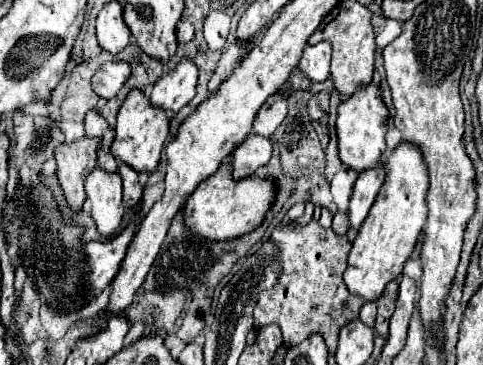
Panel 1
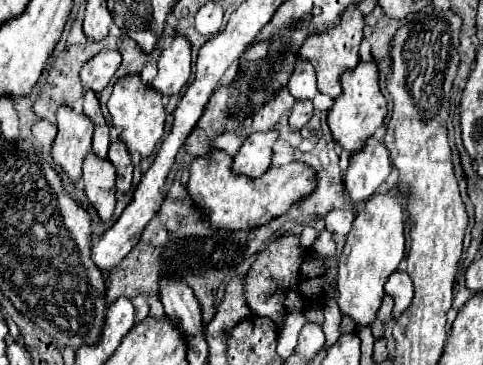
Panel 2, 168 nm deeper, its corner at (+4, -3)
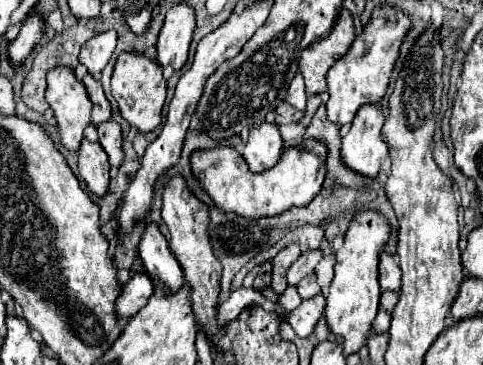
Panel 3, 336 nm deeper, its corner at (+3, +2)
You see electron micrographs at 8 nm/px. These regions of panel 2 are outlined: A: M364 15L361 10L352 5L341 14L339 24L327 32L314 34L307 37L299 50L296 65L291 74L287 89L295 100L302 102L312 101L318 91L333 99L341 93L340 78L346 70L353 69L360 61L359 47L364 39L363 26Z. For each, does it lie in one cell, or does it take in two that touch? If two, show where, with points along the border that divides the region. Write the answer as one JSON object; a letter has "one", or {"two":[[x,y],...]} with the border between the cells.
{"A":{"two":[[298,58],[302,58],[312,66],[318,90]]}}

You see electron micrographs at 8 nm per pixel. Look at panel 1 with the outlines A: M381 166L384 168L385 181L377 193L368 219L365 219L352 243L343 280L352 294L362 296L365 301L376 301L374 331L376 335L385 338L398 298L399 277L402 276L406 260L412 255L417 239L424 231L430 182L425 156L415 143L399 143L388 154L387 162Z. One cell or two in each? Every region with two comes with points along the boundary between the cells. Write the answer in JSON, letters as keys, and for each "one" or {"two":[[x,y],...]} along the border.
{"A":{"two":[[398,278],[393,278],[383,288],[376,300]]}}

